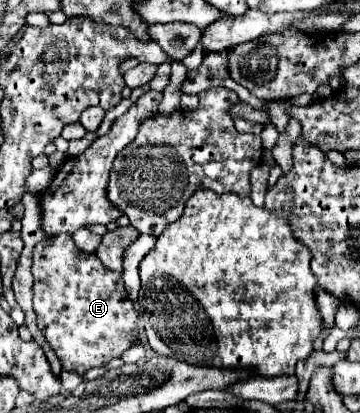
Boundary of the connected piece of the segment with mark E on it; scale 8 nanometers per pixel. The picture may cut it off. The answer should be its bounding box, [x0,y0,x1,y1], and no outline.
[33,233,139,375]

